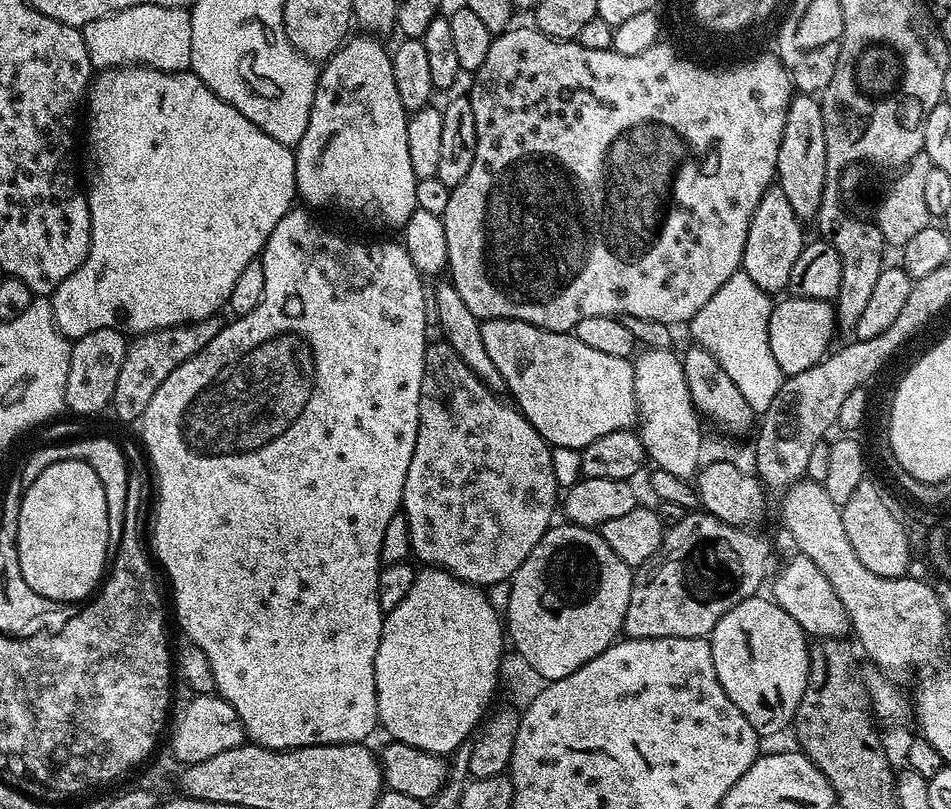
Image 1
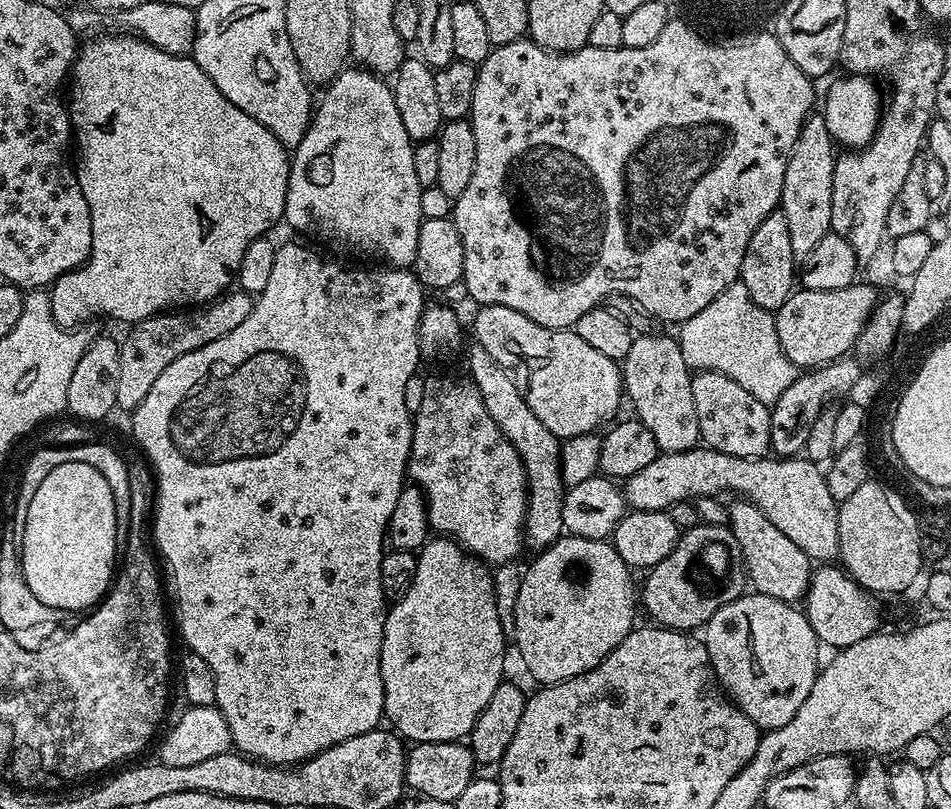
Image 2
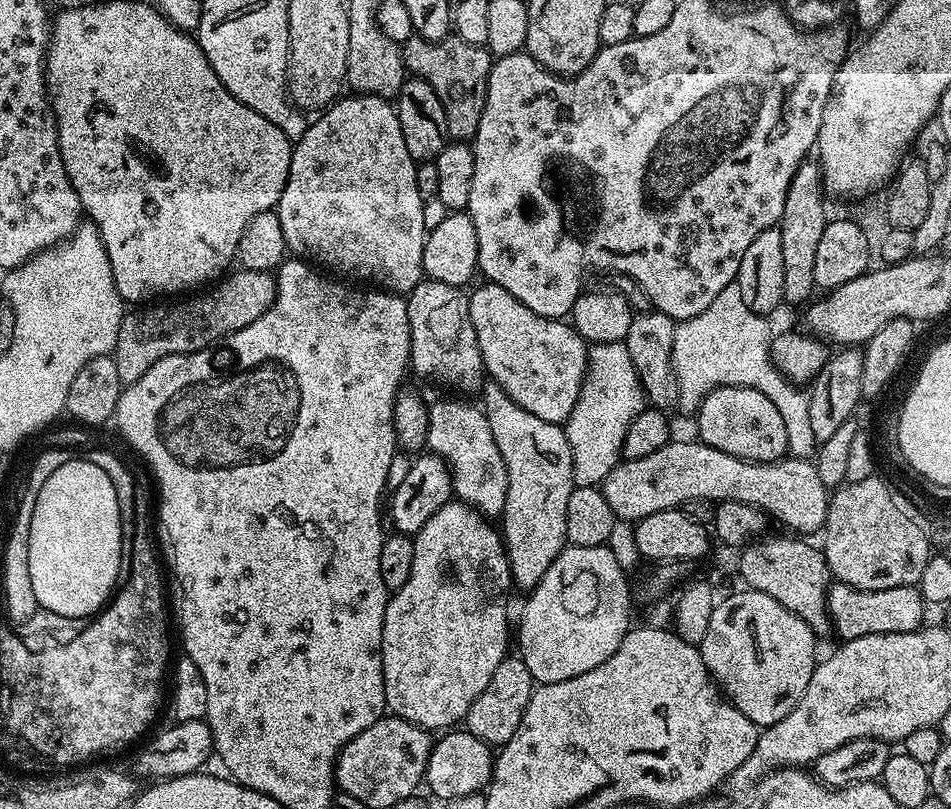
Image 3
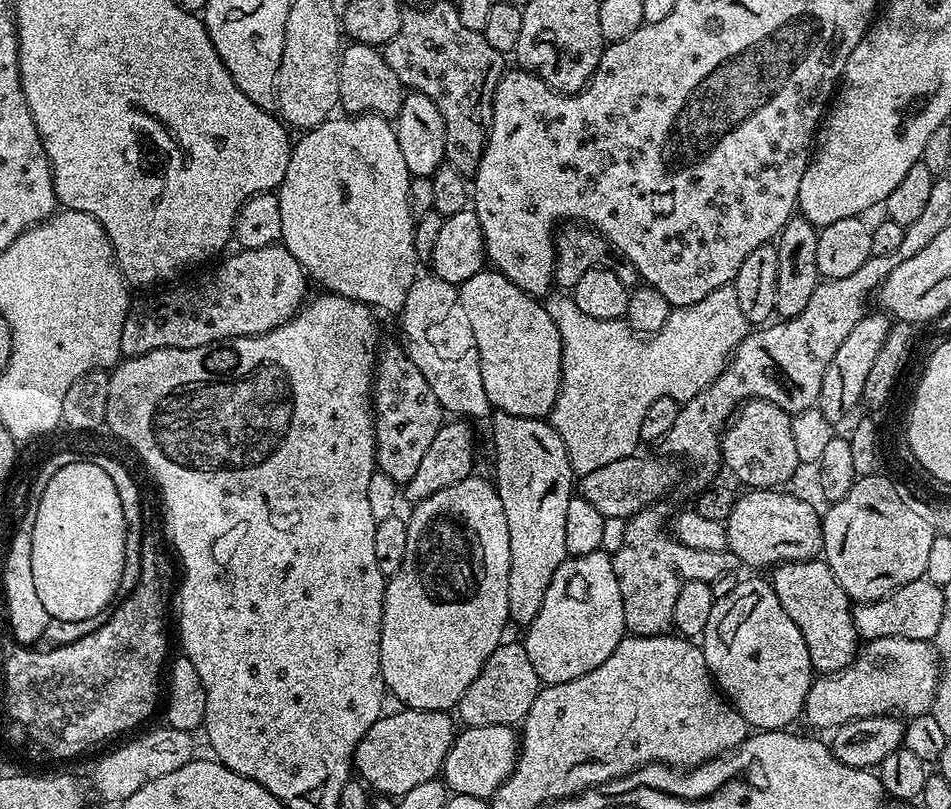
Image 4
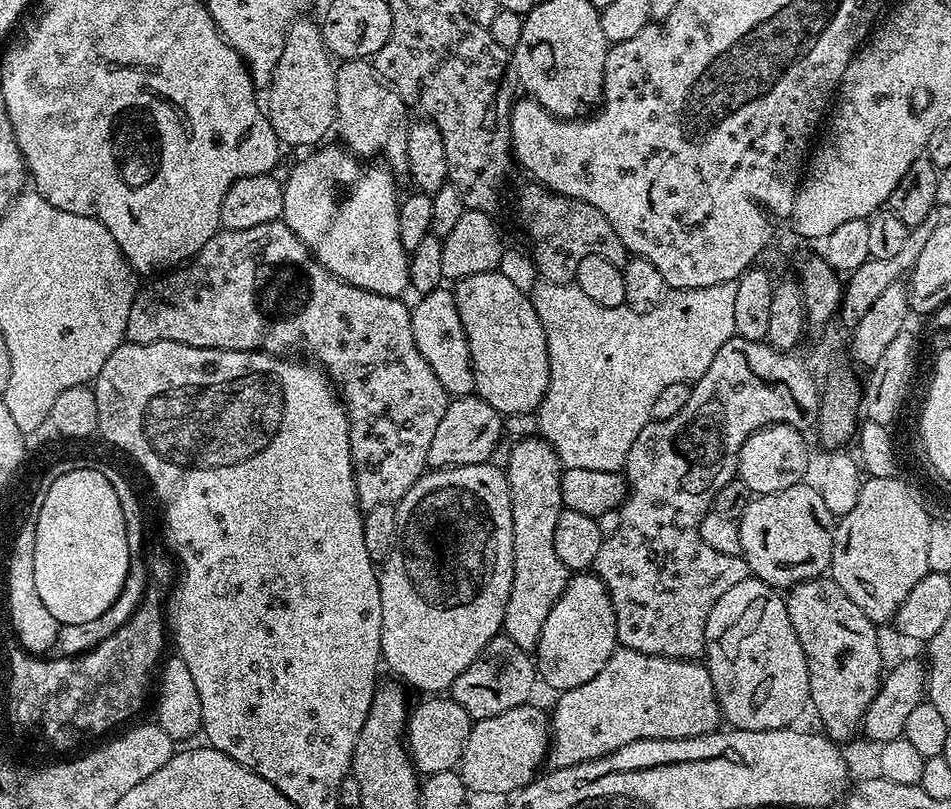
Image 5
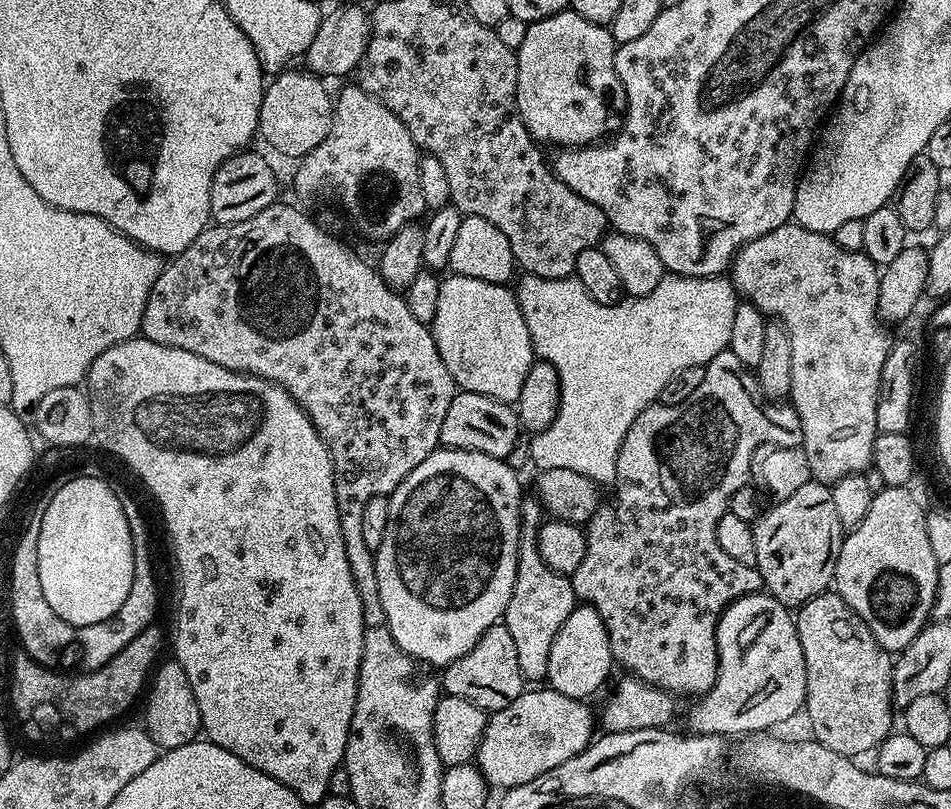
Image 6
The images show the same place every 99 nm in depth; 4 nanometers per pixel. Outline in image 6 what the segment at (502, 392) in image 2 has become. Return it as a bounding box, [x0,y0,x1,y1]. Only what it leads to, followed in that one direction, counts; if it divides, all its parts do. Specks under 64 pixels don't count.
[502,499,578,682]

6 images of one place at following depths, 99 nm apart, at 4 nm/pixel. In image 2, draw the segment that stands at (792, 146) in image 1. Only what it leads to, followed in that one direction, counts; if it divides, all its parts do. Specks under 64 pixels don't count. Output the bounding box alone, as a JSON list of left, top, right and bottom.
[779,114,837,258]

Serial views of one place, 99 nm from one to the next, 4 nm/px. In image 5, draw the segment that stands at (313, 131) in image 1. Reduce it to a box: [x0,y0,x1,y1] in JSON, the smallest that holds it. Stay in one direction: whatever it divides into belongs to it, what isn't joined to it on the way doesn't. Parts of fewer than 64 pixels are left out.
[283,147,410,297]

